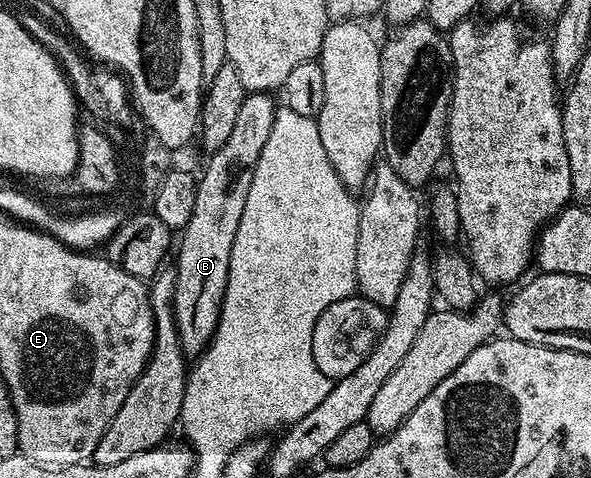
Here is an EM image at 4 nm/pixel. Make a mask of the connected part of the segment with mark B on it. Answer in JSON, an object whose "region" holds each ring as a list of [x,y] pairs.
{"region":[[[247,93],[243,105],[238,112],[236,123],[224,142],[220,151],[209,154],[210,162],[206,165],[202,177],[197,178],[198,190],[196,203],[192,207],[192,219],[180,230],[182,242],[177,242],[176,257],[176,291],[174,292],[174,322],[180,335],[182,352],[187,358],[197,358],[198,354],[206,352],[207,345],[214,337],[218,321],[222,318],[222,300],[228,283],[228,259],[232,255],[232,243],[236,243],[236,227],[240,227],[240,215],[244,215],[244,203],[248,200],[248,191],[252,187],[252,175],[256,163],[260,159],[260,151],[264,151],[264,143],[268,143],[268,135],[272,131],[276,102],[270,93]]]}

